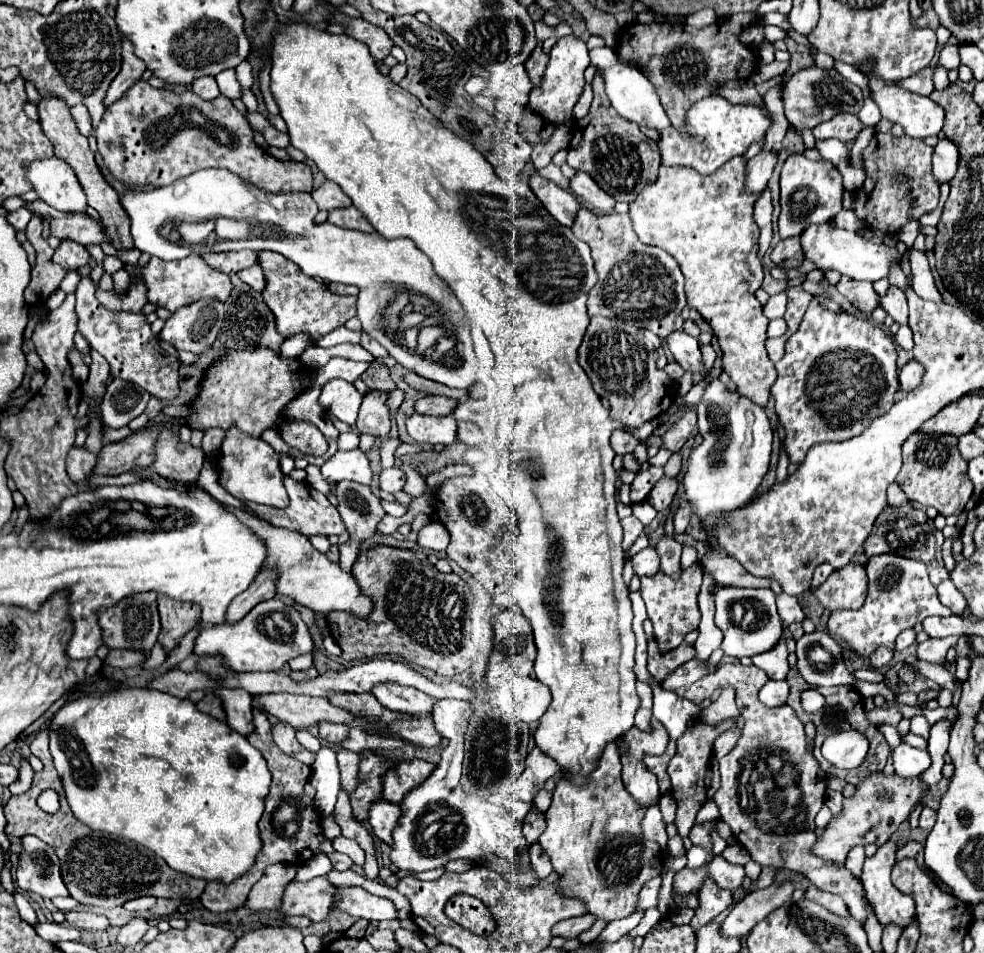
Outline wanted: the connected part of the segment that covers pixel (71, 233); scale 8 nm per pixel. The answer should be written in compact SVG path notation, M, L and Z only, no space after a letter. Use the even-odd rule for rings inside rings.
M40 200L26 202L24 208L32 216L46 220L50 224L50 234L58 240L74 240L82 246L106 242L104 230L100 230L100 222L90 220L88 214L60 214L58 210L52 210L52 206Z

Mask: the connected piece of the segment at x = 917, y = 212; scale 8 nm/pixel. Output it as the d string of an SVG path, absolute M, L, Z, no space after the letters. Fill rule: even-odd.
M876 134L870 146L864 150L864 170L866 182L856 192L854 212L860 216L868 228L878 228L892 236L908 222L908 216L920 218L938 204L938 182L932 176L932 148L924 140L910 136L896 138L892 134Z

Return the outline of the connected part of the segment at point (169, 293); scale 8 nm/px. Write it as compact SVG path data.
M196 252L182 258L182 260L174 260L174 262L164 262L160 258L150 258L146 266L144 266L144 272L142 272L142 280L148 288L148 292L146 292L148 302L152 302L154 306L162 306L170 312L176 312L180 306L192 304L200 298L218 298L218 300L224 302L228 298L228 292L232 290L230 276L224 274L224 272L214 270L212 266L208 266L204 262L204 258Z

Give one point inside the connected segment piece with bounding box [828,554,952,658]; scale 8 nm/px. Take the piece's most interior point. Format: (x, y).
(900, 595)

